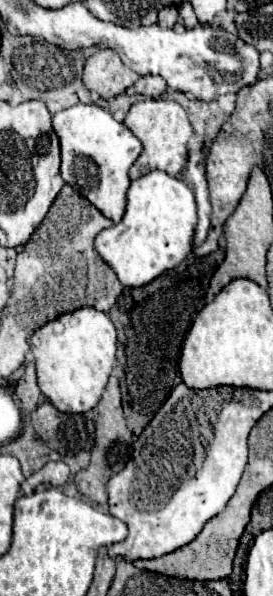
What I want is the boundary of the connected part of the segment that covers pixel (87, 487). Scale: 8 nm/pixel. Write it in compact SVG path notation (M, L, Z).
M111 376L101 402L93 408L93 414L95 414L95 446L91 450L91 464L89 464L87 470L81 470L81 472L75 474L75 486L91 502L105 504L107 502L107 490L105 490L107 480L115 472L123 470L125 464L131 458L131 432L125 426L125 416L123 416L123 408L121 408L121 394L119 394L117 376Z

